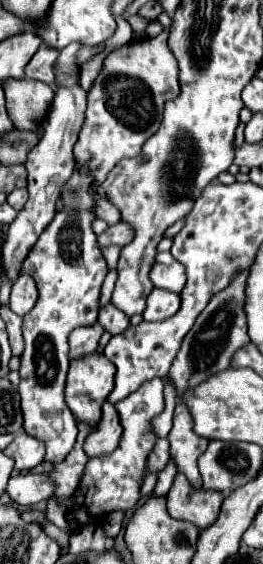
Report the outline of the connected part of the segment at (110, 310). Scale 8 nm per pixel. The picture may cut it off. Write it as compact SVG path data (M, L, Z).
M109 302L105 308L99 310L99 324L111 334L121 334L129 326L129 318Z

